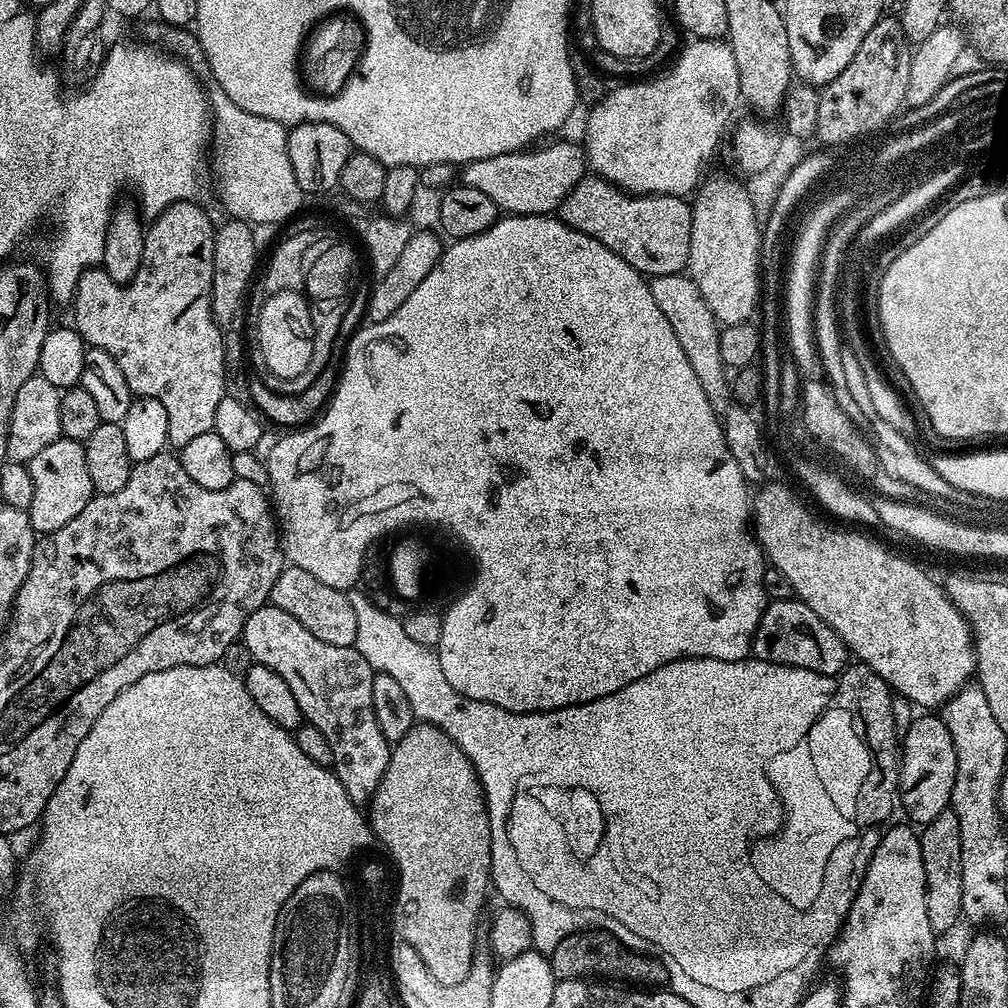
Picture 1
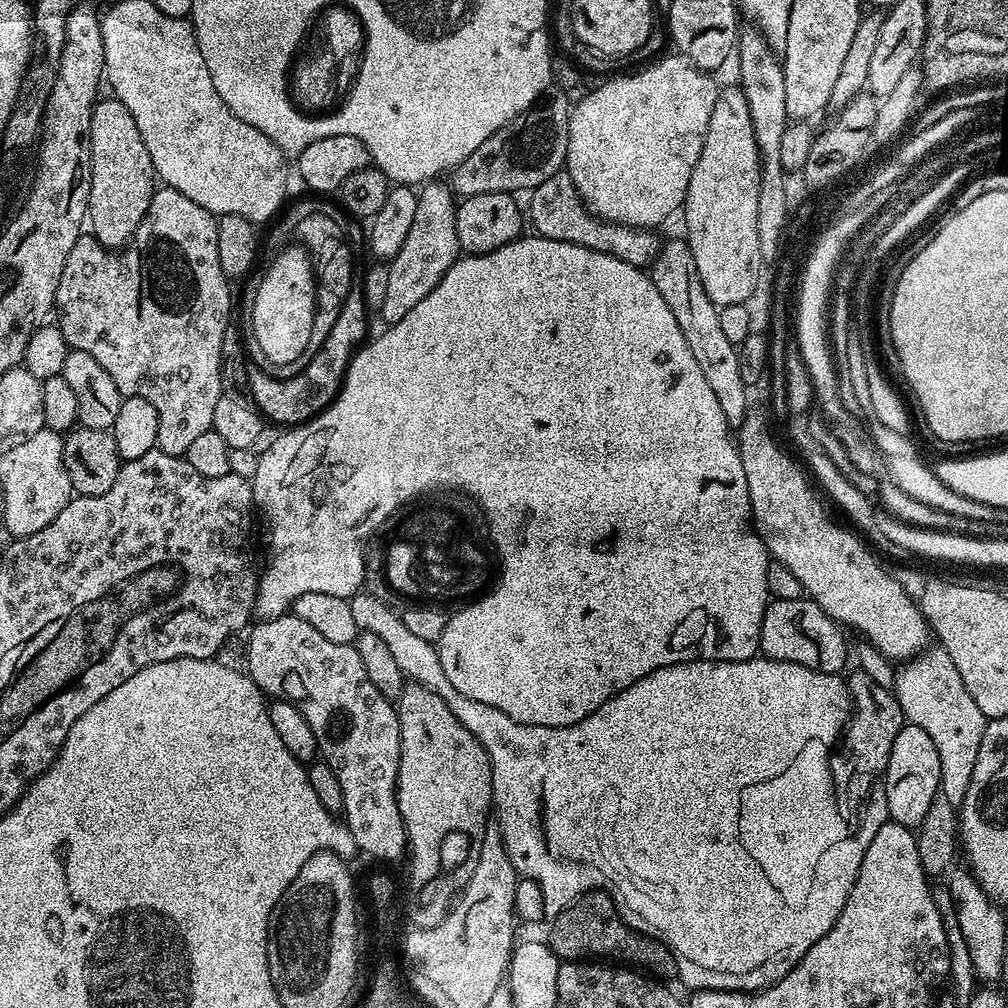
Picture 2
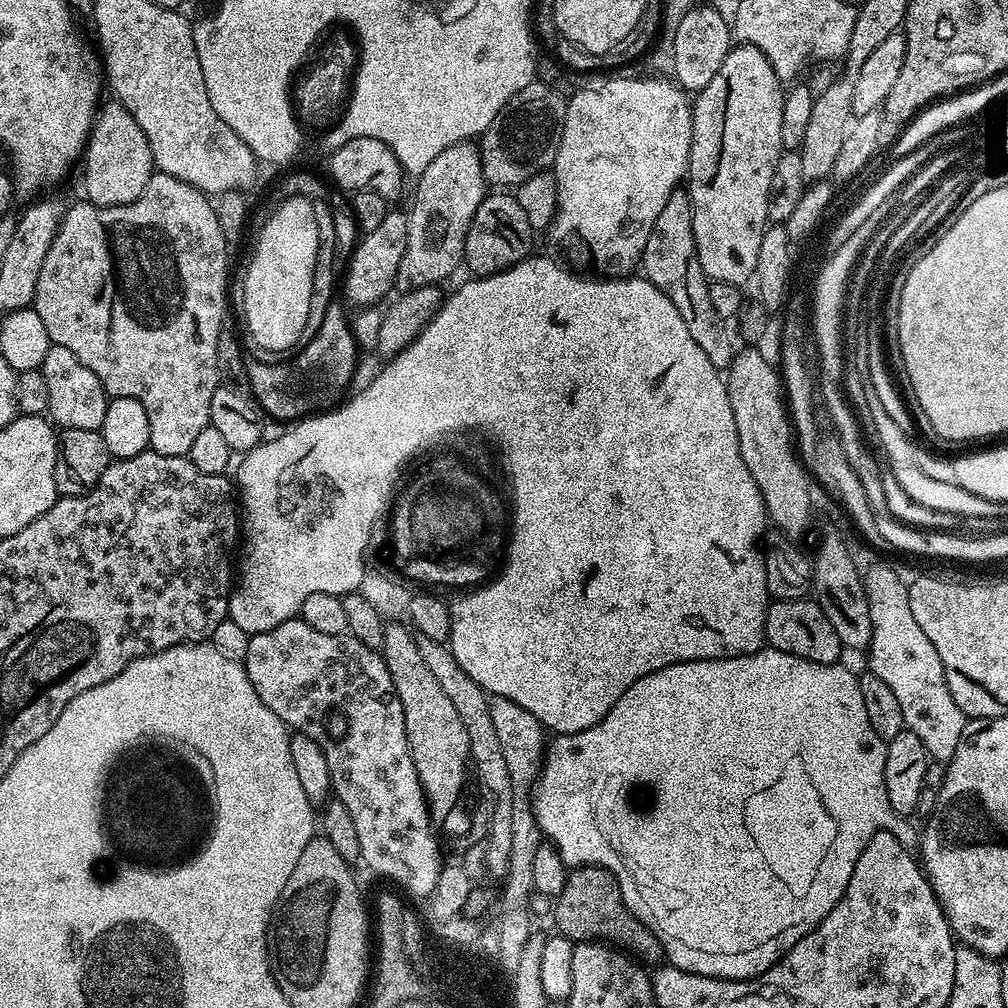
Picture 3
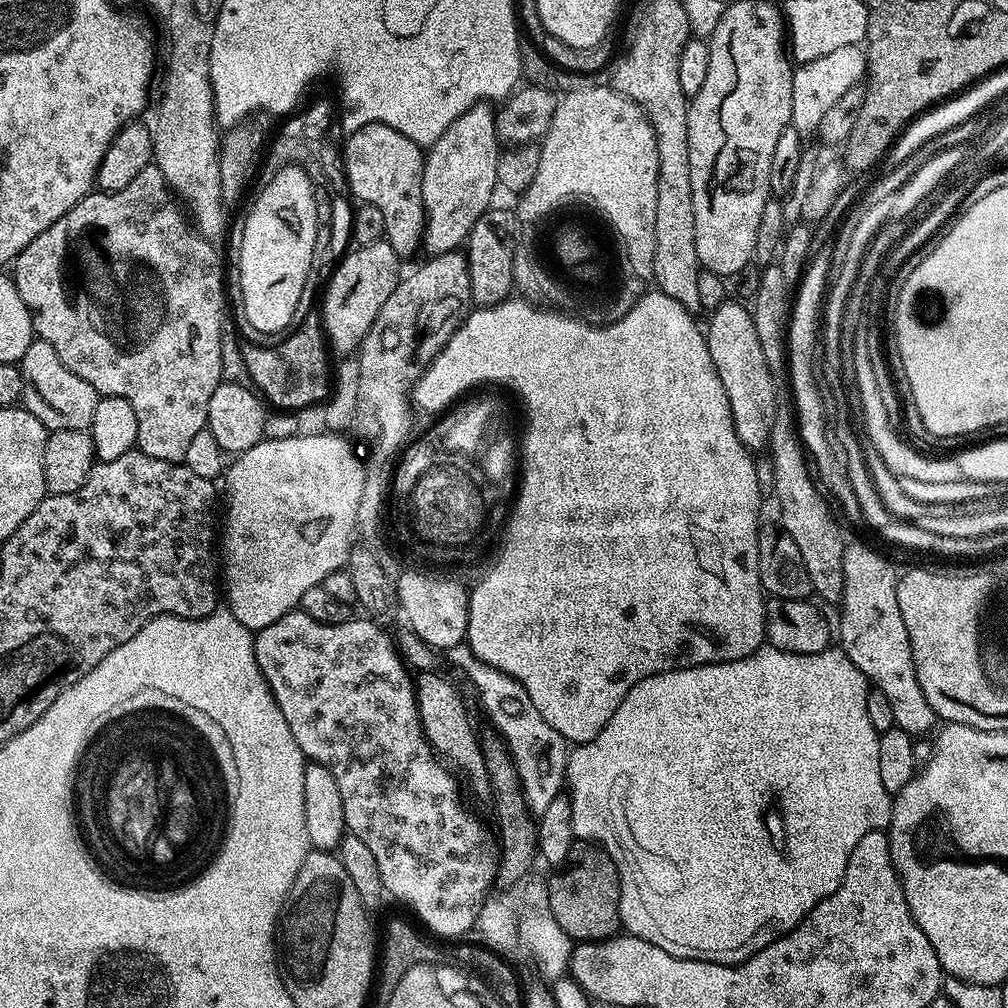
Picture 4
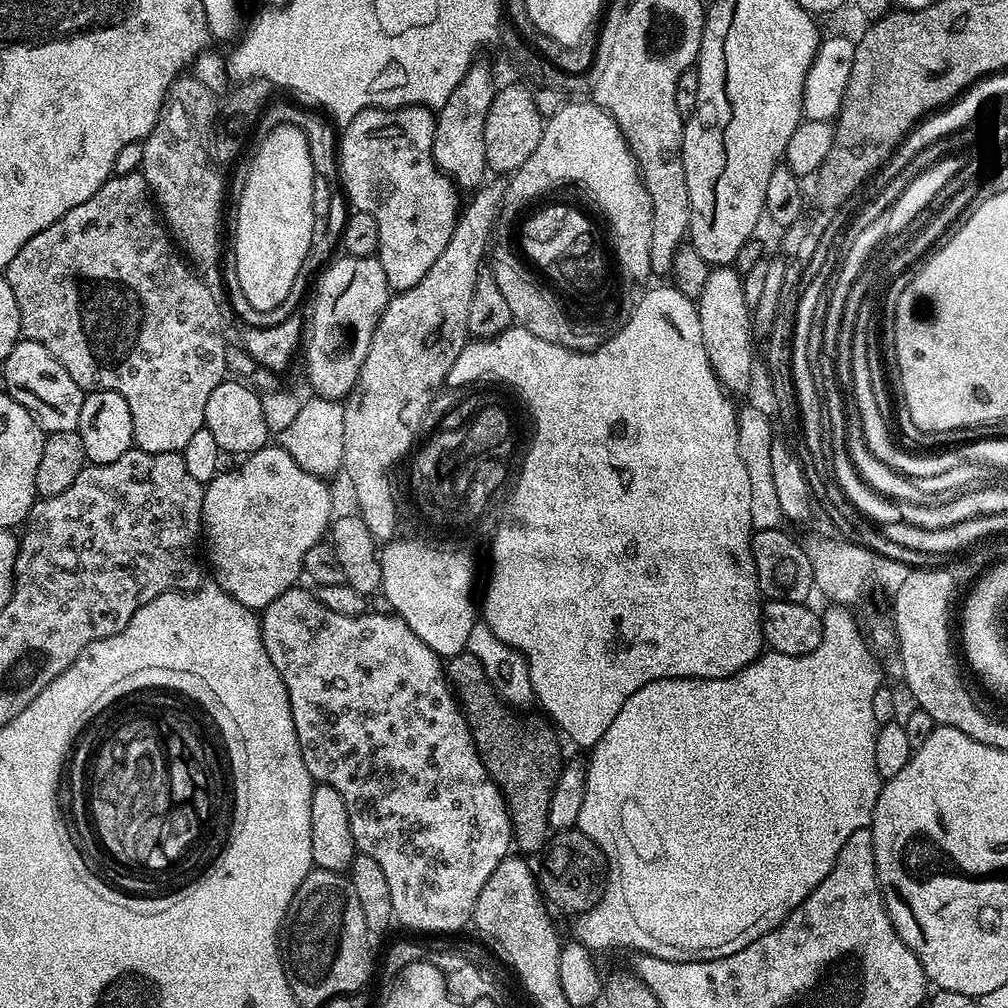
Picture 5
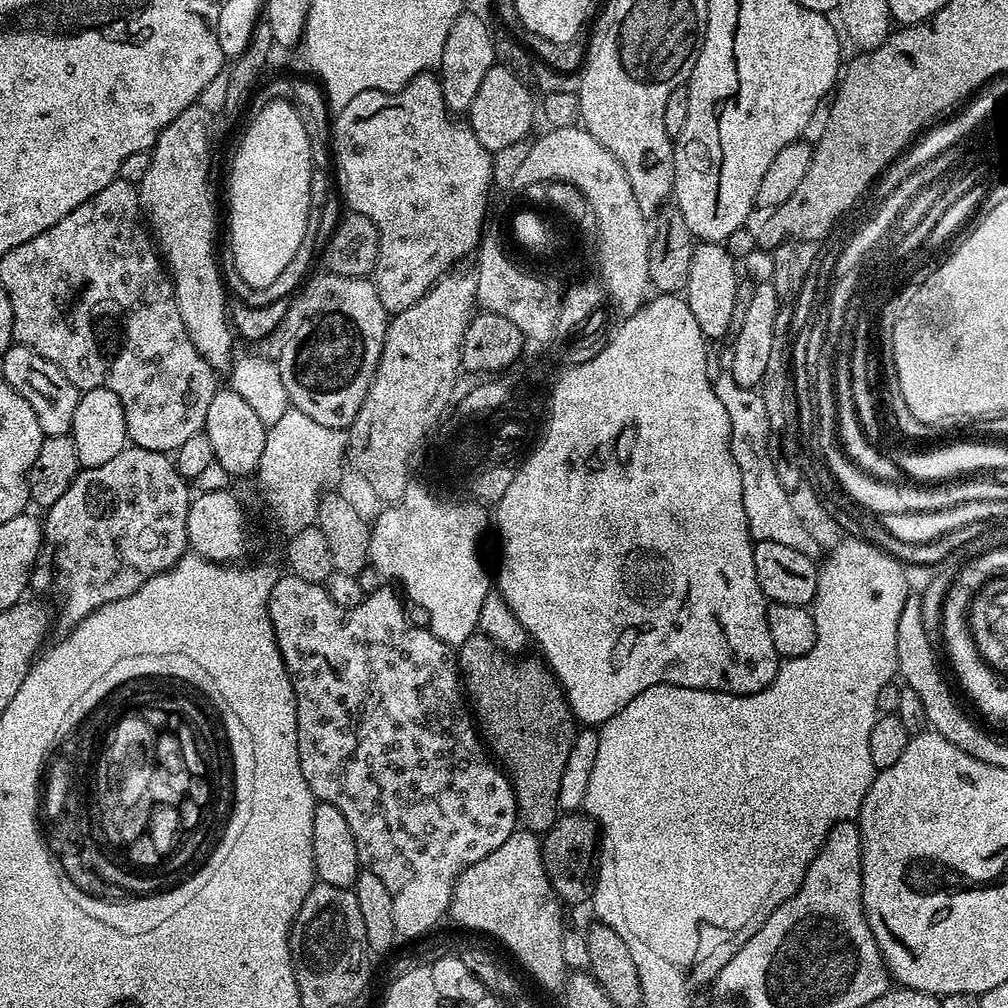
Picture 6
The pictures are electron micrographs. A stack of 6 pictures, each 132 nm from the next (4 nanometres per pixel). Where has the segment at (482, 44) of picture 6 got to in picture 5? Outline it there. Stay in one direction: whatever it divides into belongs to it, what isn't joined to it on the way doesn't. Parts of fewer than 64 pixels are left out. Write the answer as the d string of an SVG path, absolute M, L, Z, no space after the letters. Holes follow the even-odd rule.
M473 63L462 82L454 86L454 94L450 94L448 101L438 110L436 133L432 139L434 162L460 190L475 190L486 180L486 114L490 114L490 102L494 102L498 83L491 70L480 63Z

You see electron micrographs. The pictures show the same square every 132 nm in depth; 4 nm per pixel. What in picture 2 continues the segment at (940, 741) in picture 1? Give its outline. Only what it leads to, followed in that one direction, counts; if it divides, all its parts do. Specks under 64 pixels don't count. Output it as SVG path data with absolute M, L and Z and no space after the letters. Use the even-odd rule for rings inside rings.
M905 722L902 730L898 730L898 738L894 738L894 746L890 746L890 758L882 773L889 821L913 830L919 829L922 818L926 818L926 813L930 811L930 802L941 795L941 774L938 746L934 746L934 741L926 734L926 730L922 730L922 726Z

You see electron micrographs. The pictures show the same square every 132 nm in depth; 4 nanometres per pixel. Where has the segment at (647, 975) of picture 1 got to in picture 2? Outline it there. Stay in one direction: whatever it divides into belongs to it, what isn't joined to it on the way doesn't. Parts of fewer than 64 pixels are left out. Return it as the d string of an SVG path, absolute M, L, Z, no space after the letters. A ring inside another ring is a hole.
M588 890L583 895L577 904L576 901L569 903L568 907L555 917L556 929L553 930L552 937L547 937L546 943L557 958L564 962L607 958L612 962L623 962L660 982L672 982L668 980L677 979L676 959L672 949L663 940L657 940L654 936L631 928L607 892Z

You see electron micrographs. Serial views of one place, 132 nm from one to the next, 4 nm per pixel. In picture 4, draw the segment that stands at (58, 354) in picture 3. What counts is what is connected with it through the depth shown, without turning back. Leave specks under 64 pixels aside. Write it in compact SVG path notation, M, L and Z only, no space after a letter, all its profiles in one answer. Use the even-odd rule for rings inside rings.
M34 338L26 349L26 354L22 354L18 367L24 383L23 407L27 408L30 414L34 414L34 418L38 418L38 422L42 422L45 428L54 432L91 429L94 406L98 406L101 395L94 390L94 386L90 386L90 382L86 382L86 378L78 378L78 374L74 374L74 370L70 370L70 366L66 366L66 362L62 362L62 358L58 358L58 354L55 352L54 346L50 346L50 342Z

